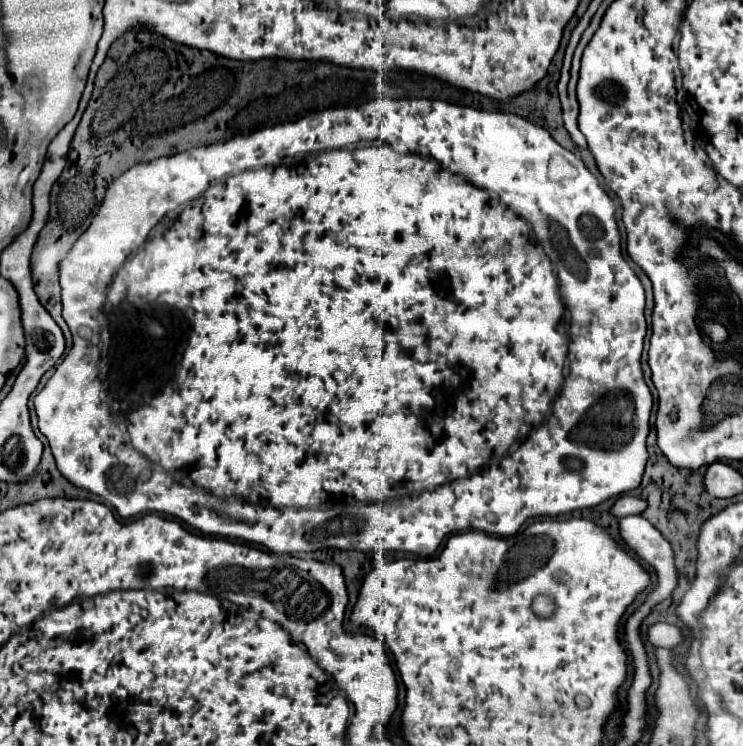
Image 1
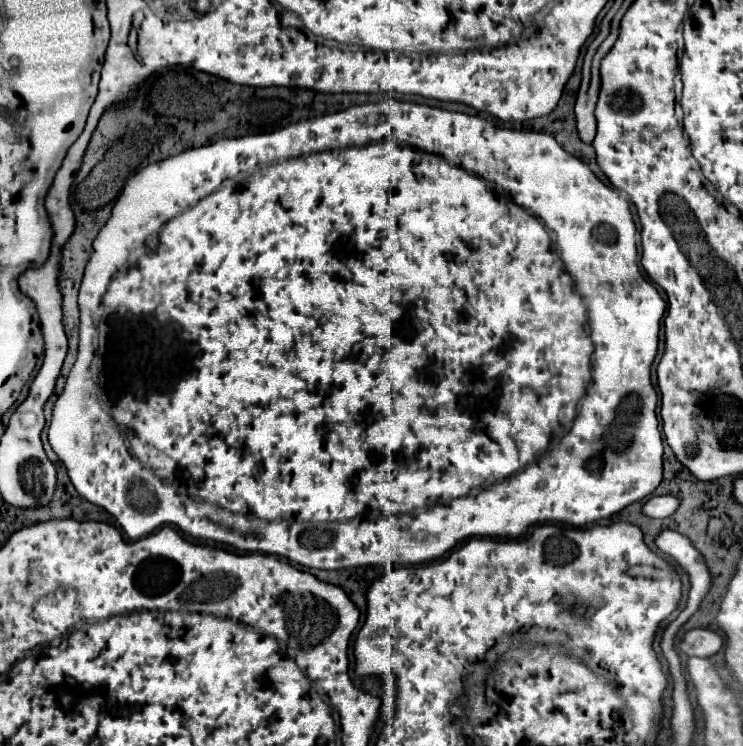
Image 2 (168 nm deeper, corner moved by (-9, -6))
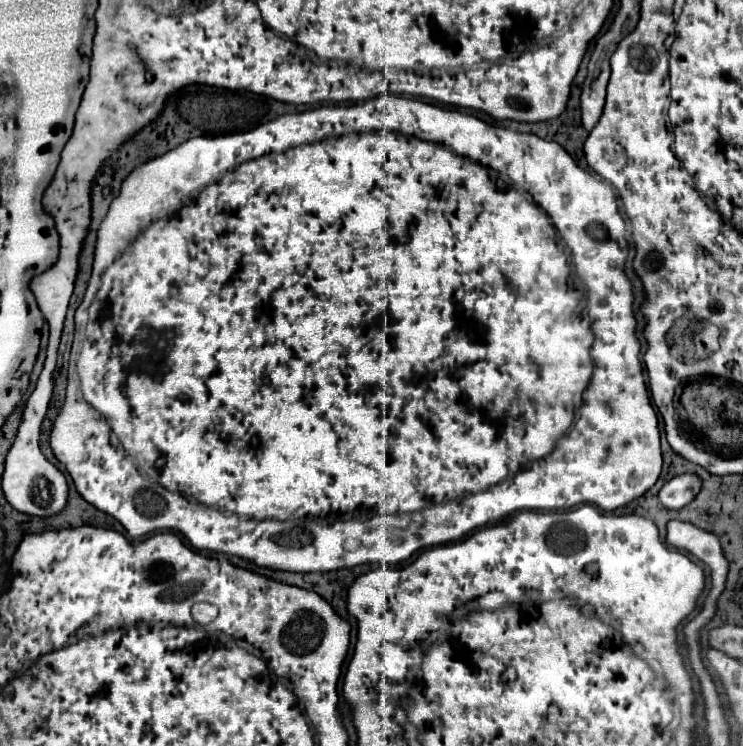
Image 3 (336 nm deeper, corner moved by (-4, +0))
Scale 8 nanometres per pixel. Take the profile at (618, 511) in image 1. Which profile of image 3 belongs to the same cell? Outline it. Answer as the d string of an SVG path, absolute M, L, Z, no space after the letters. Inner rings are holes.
M695 474L675 476L659 490L659 502L669 510L679 510L695 498L695 494L699 492L699 486L701 486L701 480Z

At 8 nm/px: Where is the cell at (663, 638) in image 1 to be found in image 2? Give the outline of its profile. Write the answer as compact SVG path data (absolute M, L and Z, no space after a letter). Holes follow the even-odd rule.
M696 628L696 630L690 630L684 636L680 648L688 656L710 658L710 656L718 654L724 648L724 638L722 638L722 634L718 634L710 628Z

